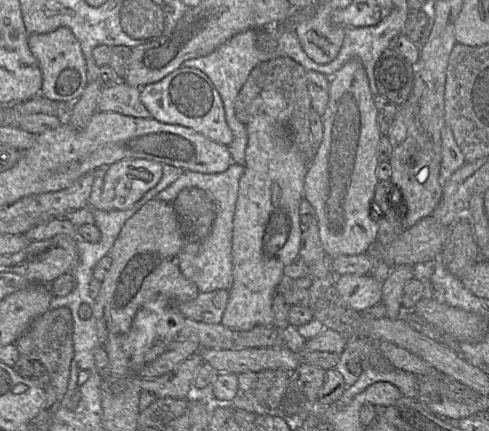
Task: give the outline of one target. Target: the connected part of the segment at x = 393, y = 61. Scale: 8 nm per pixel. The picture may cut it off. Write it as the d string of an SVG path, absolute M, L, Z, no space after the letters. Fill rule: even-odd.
M386 48L374 68L378 93L397 106L407 101L413 86L413 65L392 48Z

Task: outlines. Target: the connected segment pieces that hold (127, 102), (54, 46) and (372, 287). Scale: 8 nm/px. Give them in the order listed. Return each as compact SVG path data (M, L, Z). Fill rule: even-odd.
M122 79L103 87L98 101L98 111L116 112L136 118L152 117L141 102L141 89L130 86Z
M67 27L48 33L31 34L29 49L36 58L42 73L40 95L56 102L74 102L87 85L87 65L80 43Z
M371 274L337 276L336 288L342 299L356 312L362 312L381 301L382 283Z

